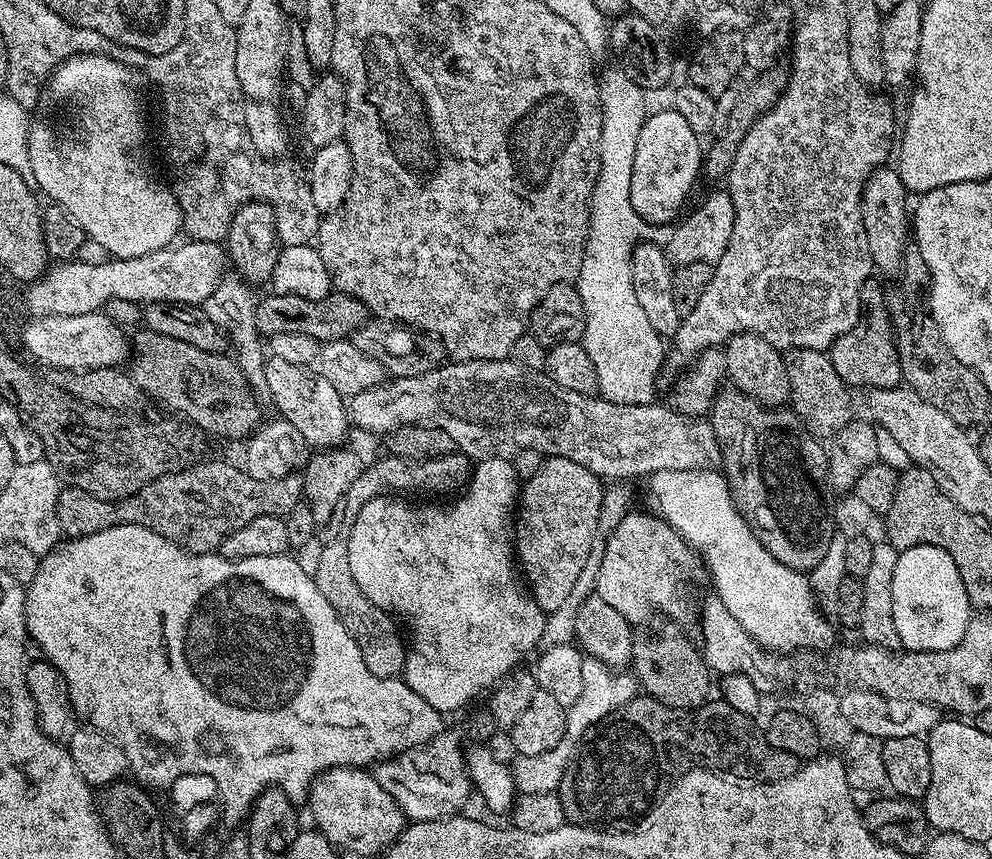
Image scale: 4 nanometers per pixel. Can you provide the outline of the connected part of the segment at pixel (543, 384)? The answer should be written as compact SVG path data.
M505 358L503 360L461 360L459 362L445 363L443 366L430 370L426 374L398 376L378 386L374 386L370 390L362 390L362 394L351 396L346 404L348 415L355 427L357 424L364 432L380 432L380 434L386 434L403 424L433 424L436 428L446 430L450 434L450 438L454 438L457 449L476 462L495 460L497 458L511 458L515 456L518 448L533 448L544 453L545 457L548 458L553 456L570 458L570 462L578 462L582 466L586 466L586 470L590 470L604 482L632 482L628 480L634 479L635 476L645 476L645 478L648 478L657 472L702 470L703 468L716 470L721 467L720 443L716 437L716 432L707 419L683 416L682 413L676 411L671 406L663 408L659 402L650 404L615 404L609 400L597 398L595 395L583 396L574 390L566 390L562 386L558 386L558 382L554 382L548 377L547 371L537 370L517 362L515 359L513 360L512 358Z

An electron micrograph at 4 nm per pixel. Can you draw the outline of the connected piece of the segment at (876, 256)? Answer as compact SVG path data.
M881 166L868 177L864 184L864 193L860 199L862 210L862 226L866 230L866 242L870 242L872 263L877 273L885 272L886 275L895 277L904 263L904 251L910 247L910 193L905 188L899 171L892 166Z

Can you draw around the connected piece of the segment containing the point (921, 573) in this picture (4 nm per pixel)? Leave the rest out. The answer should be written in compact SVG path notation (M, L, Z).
M929 544L903 549L898 558L898 566L894 566L892 589L894 590L894 626L898 630L901 649L909 652L933 652L950 650L958 646L958 642L962 642L968 629L968 621L973 619L974 609L968 600L966 586L962 586L958 566L954 566L954 558L950 558L946 550Z

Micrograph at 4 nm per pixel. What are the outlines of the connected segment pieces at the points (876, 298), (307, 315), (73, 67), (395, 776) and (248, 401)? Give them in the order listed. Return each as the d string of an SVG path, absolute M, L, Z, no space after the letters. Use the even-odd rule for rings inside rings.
M873 278L864 283L862 300L866 307L860 320L850 331L837 338L830 349L832 365L834 370L838 370L838 378L842 378L842 382L852 390L894 388L902 380L896 349L896 333L886 307L886 288L883 288L878 280Z
M335 290L329 292L326 298L318 298L317 300L298 298L294 294L268 294L264 301L259 301L256 304L256 330L264 338L271 338L278 334L306 334L307 338L314 338L319 342L347 340L368 319L370 319L368 307L361 300Z
M71 56L52 73L50 96L52 92L58 103L68 107L72 121L57 128L51 128L48 124L40 124L36 128L35 125L28 133L31 179L35 187L41 193L44 191L52 199L53 205L63 208L84 229L85 237L100 242L109 257L117 260L138 258L142 254L169 247L177 239L176 231L179 233L182 228L175 191L165 181L164 185L152 169L148 124L144 120L132 120L132 112L140 112L144 108L143 98L135 92L140 84L139 79L141 77L127 64L119 64L109 56Z
M442 730L433 740L427 744L421 744L419 748L409 748L407 752L399 756L391 756L389 760L381 760L371 769L372 777L386 790L394 802L398 802L405 817L412 822L440 822L449 816L457 815L460 808L468 800L468 795L473 795L474 785L470 775L470 764L466 759L466 752L460 749L460 736L456 732Z
M144 330L141 333L136 344L134 340L130 375L147 397L154 396L166 407L173 408L176 411L173 413L191 422L201 433L216 433L226 441L247 437L261 423L260 412L244 385L242 369L231 355L198 350L198 346L178 342L178 338L166 338L157 332Z

